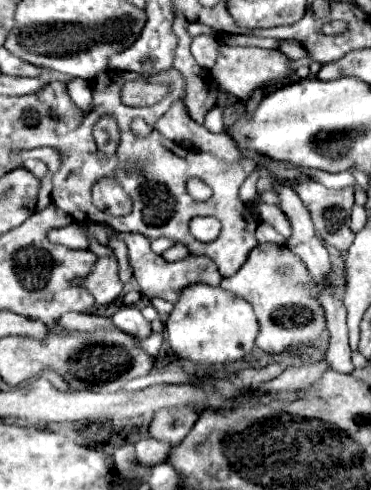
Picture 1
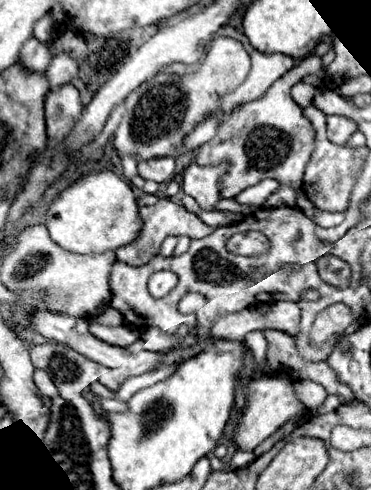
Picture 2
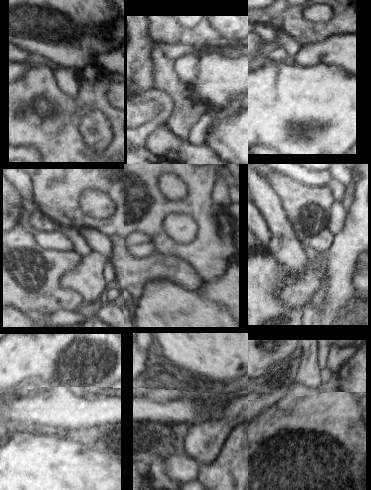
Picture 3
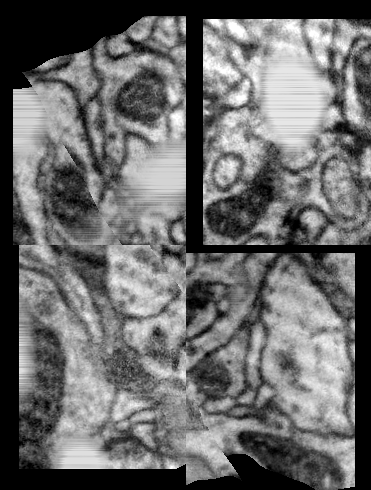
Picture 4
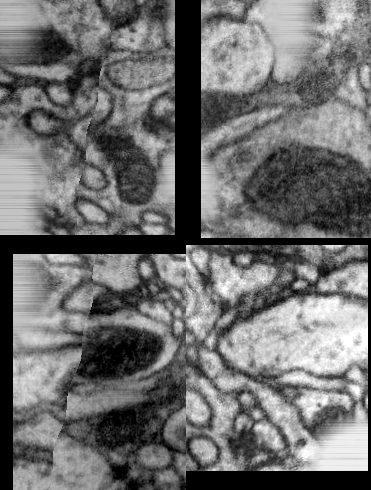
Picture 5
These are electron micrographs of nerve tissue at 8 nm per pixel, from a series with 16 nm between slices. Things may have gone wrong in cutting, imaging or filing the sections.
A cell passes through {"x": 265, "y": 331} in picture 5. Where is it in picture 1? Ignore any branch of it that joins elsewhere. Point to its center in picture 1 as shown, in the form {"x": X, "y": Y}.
{"x": 341, "y": 126}

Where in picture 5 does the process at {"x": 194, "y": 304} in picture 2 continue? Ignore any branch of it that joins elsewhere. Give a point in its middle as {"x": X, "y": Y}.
{"x": 195, "y": 408}

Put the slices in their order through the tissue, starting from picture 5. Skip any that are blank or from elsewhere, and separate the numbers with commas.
5, 4, 3, 2, 1

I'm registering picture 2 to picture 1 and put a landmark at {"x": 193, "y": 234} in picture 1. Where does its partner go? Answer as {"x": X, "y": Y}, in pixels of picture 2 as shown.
{"x": 167, "y": 271}

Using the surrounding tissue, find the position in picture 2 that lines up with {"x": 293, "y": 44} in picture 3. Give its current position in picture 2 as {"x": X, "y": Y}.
{"x": 218, "y": 468}

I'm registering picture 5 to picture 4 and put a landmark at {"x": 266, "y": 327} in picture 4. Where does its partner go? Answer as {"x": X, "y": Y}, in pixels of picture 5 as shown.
{"x": 289, "y": 370}

